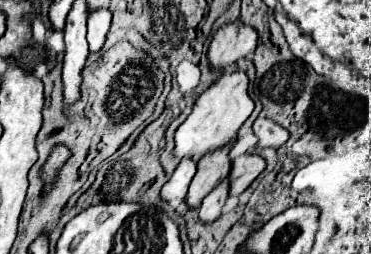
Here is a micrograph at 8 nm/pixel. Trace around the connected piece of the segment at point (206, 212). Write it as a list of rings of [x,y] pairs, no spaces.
[[[223,180],[211,194],[205,196],[205,200],[199,206],[199,220],[203,220],[203,224],[211,224],[211,220],[217,220],[221,216],[221,206],[225,204],[229,194],[229,184],[227,180]]]

